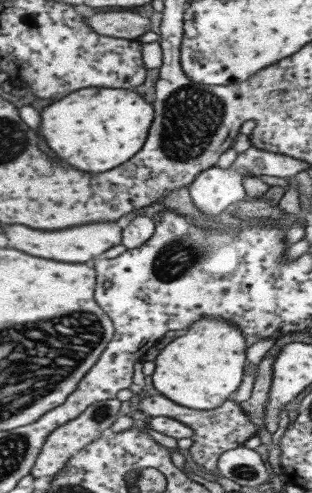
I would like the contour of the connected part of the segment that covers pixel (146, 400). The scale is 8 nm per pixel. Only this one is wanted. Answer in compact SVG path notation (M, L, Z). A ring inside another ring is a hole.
M157 393L140 399L137 405L139 411L146 416L165 416L177 420L180 424L192 429L192 446L188 449L191 459L198 465L199 469L206 472L213 472L216 469L217 458L221 453L243 446L243 443L256 435L257 426L249 420L249 415L243 412L238 403L233 400L225 400L219 407L208 410L192 410L188 407L173 403L170 399Z

